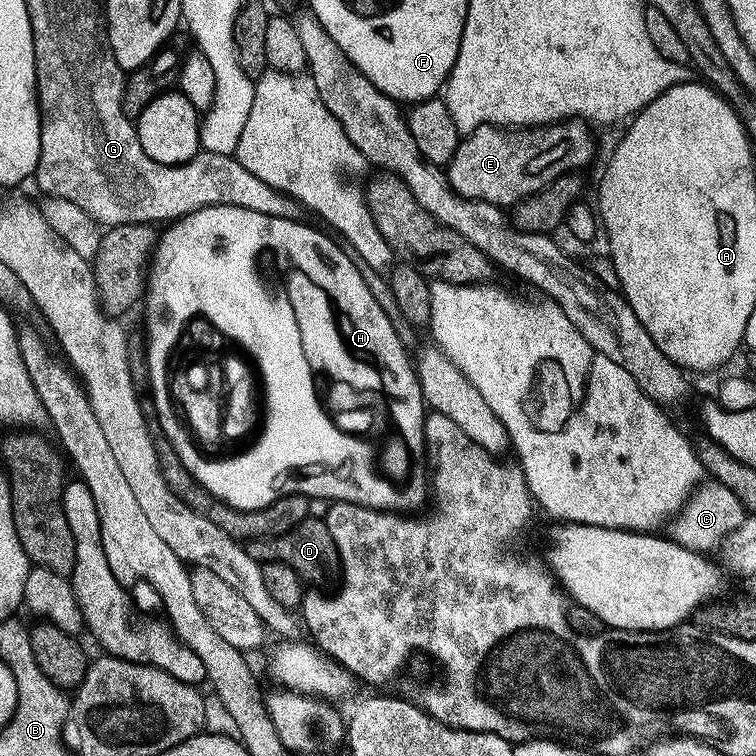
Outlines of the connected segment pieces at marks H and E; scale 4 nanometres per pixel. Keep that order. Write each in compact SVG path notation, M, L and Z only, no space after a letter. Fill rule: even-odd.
M210 206L197 212L191 212L167 225L165 232L159 233L156 250L150 257L146 295L142 300L142 309L148 315L148 344L146 343L146 359L148 362L147 383L160 387L160 396L164 401L160 408L164 413L158 416L164 425L164 435L171 438L176 453L182 458L186 470L194 474L194 478L212 496L224 500L232 508L238 510L262 510L283 496L307 496L313 501L328 500L337 504L357 504L363 508L373 508L379 512L397 514L416 514L421 511L424 499L430 496L430 476L426 471L426 449L424 447L424 418L426 405L417 376L417 365L413 357L408 357L405 341L394 330L390 318L386 318L386 310L378 306L370 286L364 280L361 265L346 251L343 243L331 240L324 232L311 228L308 224L300 224L299 219L287 220L274 218L270 214L258 214L258 210L242 210L238 206ZM214 364L215 366L264 366L266 380L254 380L254 404L270 406L269 424L266 426L244 426L244 430L236 432L234 424L222 410L212 412L214 401ZM332 392L344 392L344 396L362 396L368 394L372 402L352 404L338 402L340 398L332 398ZM402 426L408 435L408 444L412 444L412 452L416 452L416 460L408 460L408 452L400 448L400 460L392 460L392 490L380 482L370 470L370 450L366 452L368 442L392 442L392 428Z
M575 118L535 126L476 128L461 139L458 150L454 150L454 158L450 158L450 162L446 165L446 175L452 190L462 198L499 204L501 208L508 210L522 198L542 190L558 177L584 170L580 168L586 167L596 156L596 140L592 137L591 131L593 132L593 129L585 121Z

